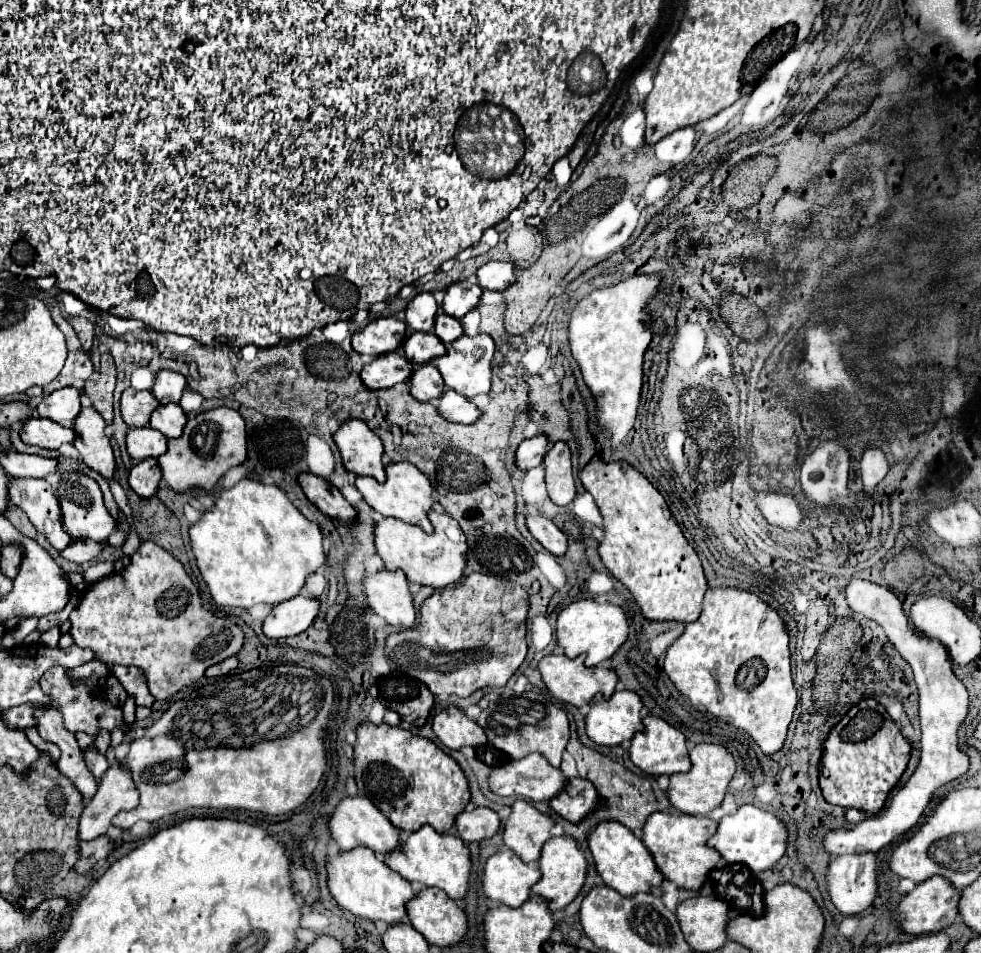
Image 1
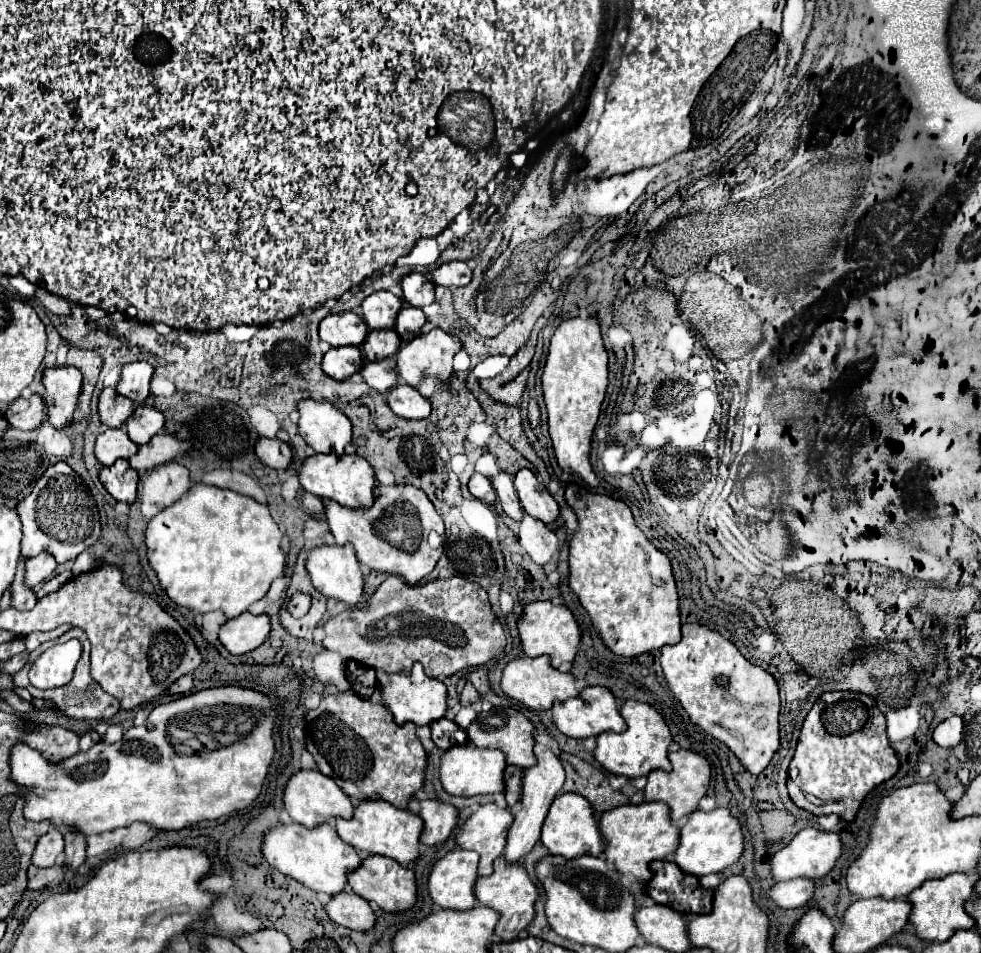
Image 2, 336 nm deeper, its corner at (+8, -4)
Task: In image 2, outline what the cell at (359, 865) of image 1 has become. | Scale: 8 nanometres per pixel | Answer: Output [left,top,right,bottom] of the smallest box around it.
[262,823,360,895]

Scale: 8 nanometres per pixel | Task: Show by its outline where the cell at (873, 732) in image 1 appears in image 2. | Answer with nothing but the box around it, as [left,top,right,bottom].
[788,691,898,821]

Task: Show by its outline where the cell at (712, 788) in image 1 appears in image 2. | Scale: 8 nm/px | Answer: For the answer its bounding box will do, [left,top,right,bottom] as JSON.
[644,749,710,821]

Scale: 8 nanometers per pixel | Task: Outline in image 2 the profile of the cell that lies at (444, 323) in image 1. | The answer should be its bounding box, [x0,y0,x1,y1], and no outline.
[394,307,426,339]

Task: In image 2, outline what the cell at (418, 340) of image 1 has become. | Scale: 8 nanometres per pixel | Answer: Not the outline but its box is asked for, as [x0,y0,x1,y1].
[360,329,400,361]

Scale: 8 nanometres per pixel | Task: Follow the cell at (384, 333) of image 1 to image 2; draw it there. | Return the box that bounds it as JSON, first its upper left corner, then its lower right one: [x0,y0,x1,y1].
[318,311,368,347]

